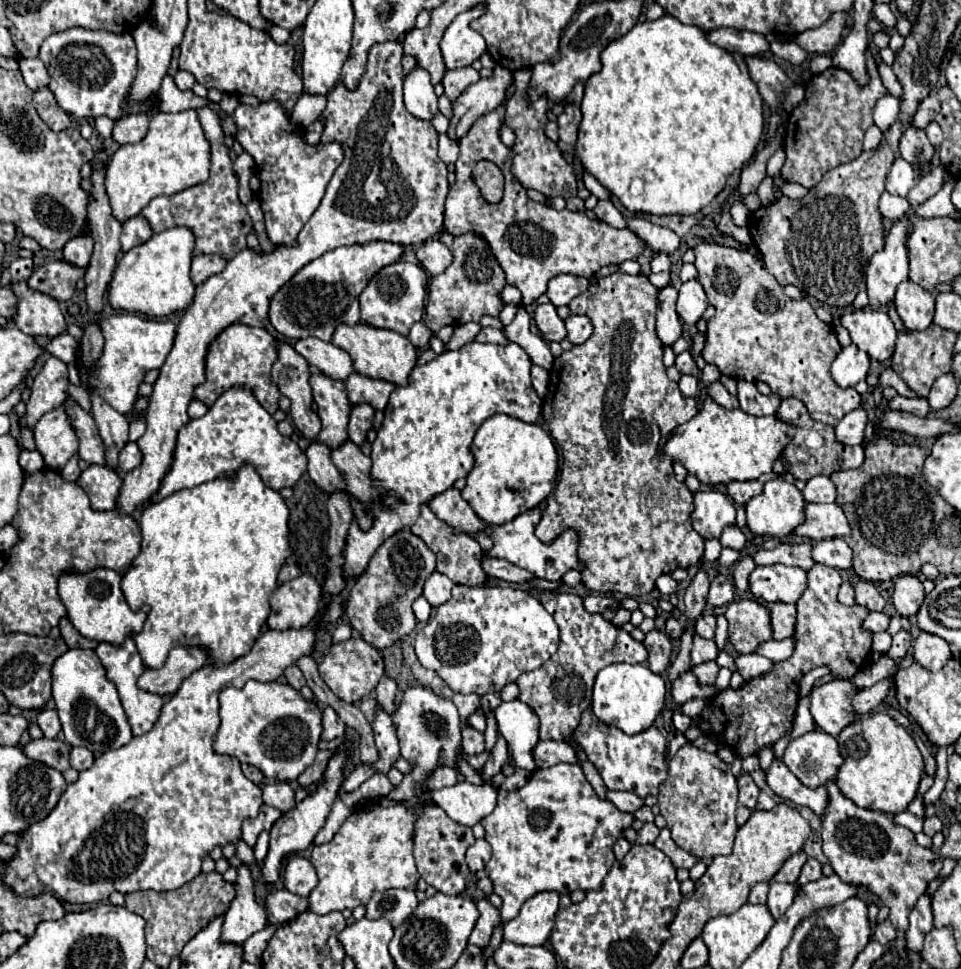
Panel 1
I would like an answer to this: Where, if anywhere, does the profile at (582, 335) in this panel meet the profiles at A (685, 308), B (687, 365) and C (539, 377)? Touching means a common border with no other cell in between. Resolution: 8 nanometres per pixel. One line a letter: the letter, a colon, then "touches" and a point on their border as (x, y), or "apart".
A: apart
B: apart
C: apart

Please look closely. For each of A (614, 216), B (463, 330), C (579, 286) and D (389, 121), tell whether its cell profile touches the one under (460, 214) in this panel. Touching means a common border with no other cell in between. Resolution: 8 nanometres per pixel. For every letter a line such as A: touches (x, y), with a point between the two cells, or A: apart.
A: touches (610, 224)
B: apart
C: touches (565, 273)
D: touches (444, 206)

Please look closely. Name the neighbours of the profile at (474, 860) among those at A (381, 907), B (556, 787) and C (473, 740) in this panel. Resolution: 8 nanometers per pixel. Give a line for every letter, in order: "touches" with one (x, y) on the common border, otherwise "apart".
A: apart
B: touches (491, 852)
C: apart

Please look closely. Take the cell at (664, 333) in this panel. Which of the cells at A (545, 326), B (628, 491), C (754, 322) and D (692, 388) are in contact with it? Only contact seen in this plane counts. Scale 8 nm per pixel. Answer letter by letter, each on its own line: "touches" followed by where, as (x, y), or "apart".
A: apart
B: touches (655, 320)
C: apart
D: apart

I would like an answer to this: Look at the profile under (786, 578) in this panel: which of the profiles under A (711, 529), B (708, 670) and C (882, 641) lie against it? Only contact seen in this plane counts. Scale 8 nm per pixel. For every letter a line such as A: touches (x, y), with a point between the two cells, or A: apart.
A: apart
B: apart
C: apart

